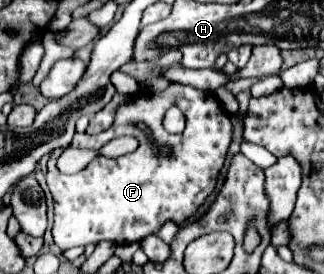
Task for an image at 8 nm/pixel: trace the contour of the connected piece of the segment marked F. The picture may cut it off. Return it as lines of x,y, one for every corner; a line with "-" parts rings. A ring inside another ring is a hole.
175,82
163,92
135,94
133,100
117,108
115,122
109,130
95,136
77,134
71,146
99,150
109,140
125,134
139,140
135,152
115,160
107,160
99,154
85,170
73,176
61,174
57,170
57,158
49,158
47,184
55,204
53,240
61,250
99,244
103,240
125,246
157,234
167,220
177,226
185,224
215,190
233,140
233,122
223,106
215,106
213,92
-
173,104
177,104
187,118
187,126
181,134
169,134
163,128
163,116
-
135,122
145,122
151,134
135,128
-
159,148
169,148
169,152
159,154

